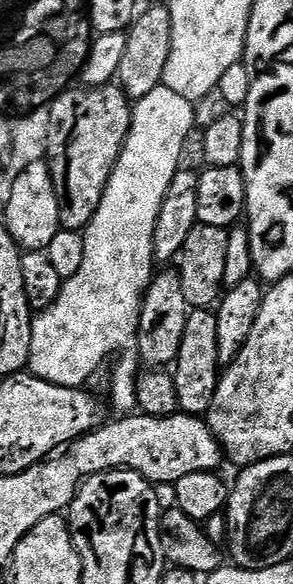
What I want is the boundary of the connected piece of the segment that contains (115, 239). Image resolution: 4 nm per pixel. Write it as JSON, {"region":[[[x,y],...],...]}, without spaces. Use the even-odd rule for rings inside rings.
{"region":[[[160,85],[153,93],[145,93],[134,104],[131,112],[131,131],[123,142],[117,165],[107,182],[101,205],[93,221],[82,232],[85,245],[85,261],[73,277],[69,277],[60,289],[60,295],[51,307],[40,310],[31,325],[30,374],[62,387],[83,387],[86,379],[116,353],[130,348],[139,333],[139,314],[143,297],[153,278],[151,265],[156,262],[154,235],[158,215],[162,211],[167,191],[181,170],[183,146],[195,127],[195,107],[192,100],[181,97],[173,89]]]}

